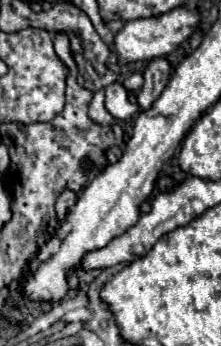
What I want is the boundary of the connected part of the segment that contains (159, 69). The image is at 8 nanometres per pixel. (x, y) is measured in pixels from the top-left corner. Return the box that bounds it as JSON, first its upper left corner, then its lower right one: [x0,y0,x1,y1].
[138,58,172,110]

